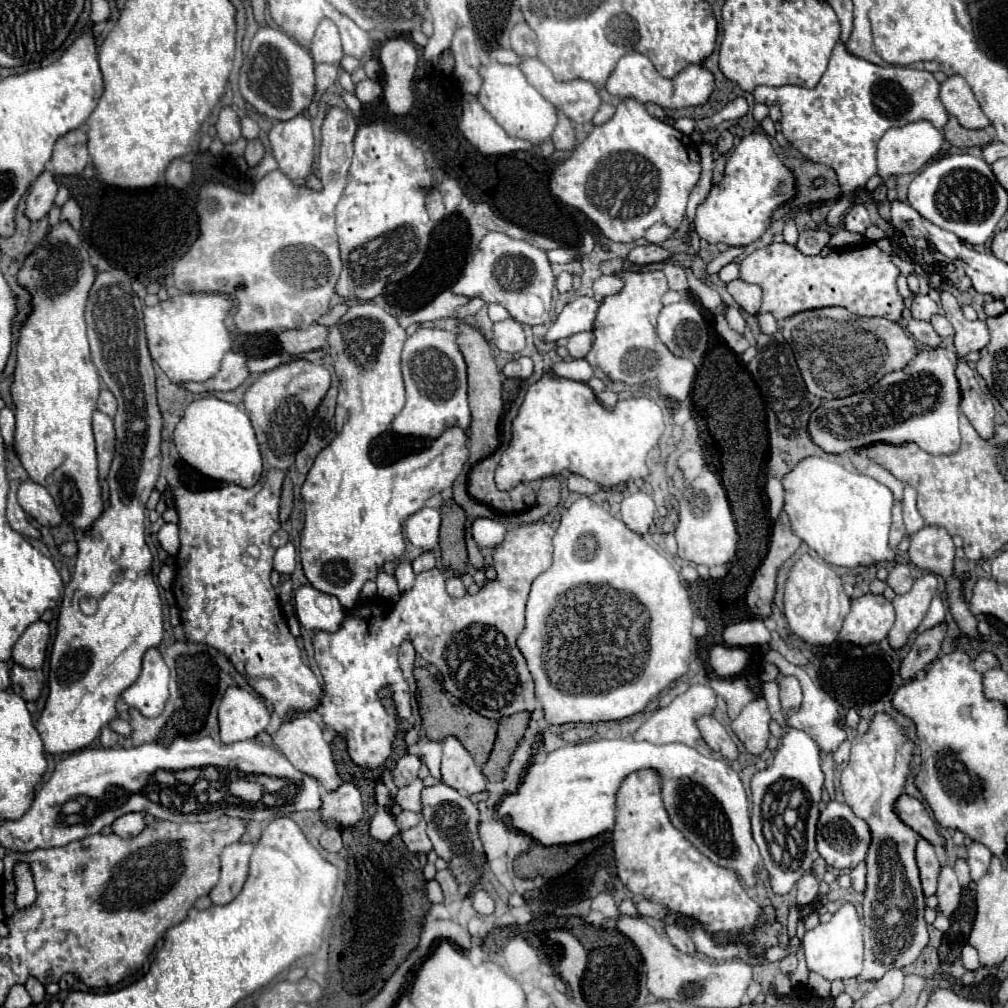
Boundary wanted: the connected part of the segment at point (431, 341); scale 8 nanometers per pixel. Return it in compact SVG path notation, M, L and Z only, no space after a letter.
M419 327L403 347L401 357L407 401L403 411L393 419L393 431L401 435L439 437L447 427L461 425L469 431L471 415L467 405L467 373L461 351L455 343L455 333L431 327Z

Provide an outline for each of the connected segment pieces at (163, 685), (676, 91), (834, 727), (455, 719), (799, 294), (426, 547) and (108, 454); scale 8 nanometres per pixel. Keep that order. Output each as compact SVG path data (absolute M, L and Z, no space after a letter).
M151 647L143 655L143 671L139 679L123 693L123 699L129 707L135 707L145 713L145 717L157 717L169 697L167 683L169 667L165 665L159 649Z
M631 51L619 59L615 71L607 79L605 89L611 95L631 97L631 99L637 99L639 103L655 103L663 109L681 109L681 107L703 105L709 99L709 95L713 91L713 75L699 65L687 65L673 79L665 79L655 71L649 57L645 57L643 53Z
M769 649L769 651L765 653L765 659L767 662L776 665L783 675L793 675L793 677L797 677L799 683L801 683L801 687L803 687L803 703L801 703L801 707L799 707L797 711L791 713L791 717L787 719L787 725L809 733L809 735L815 739L815 743L817 743L823 751L827 751L827 753L831 753L831 749L837 749L837 747L847 739L845 729L837 725L837 719L839 719L837 703L835 703L823 689L819 689L819 687L809 679L809 675L805 675L805 671L803 671L801 667L791 665L791 663L789 663L785 657L781 657L777 651Z
M415 667L413 673L417 679L417 703L419 703L419 713L423 719L423 729L427 733L427 739L441 741L447 735L453 735L461 741L461 745L485 745L485 757L473 757L475 763L481 767L489 757L489 749L493 747L497 721L489 721L487 717L481 717L473 709L469 709L463 701L447 693L443 685L425 667Z
M771 243L741 261L739 279L757 285L763 291L761 313L771 313L777 321L789 319L801 311L837 305L849 309L853 315L899 321L905 303L895 285L897 277L899 267L893 263L893 255L887 255L875 243L843 247L839 251L833 249L825 257L803 255L797 245Z
M423 507L405 521L405 535L415 547L423 551L431 551L437 547L439 523L441 523L439 509Z
M95 411L93 413L93 433L95 433L95 443L97 443L99 479L105 479L113 460L113 449L115 449L113 419L101 411Z

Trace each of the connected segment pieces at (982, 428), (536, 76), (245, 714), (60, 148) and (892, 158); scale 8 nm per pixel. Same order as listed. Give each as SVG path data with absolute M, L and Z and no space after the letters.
M967 363L957 367L957 377L959 377L959 383L961 383L961 391L963 391L961 411L971 421L971 425L975 427L979 437L989 441L995 435L993 403L983 393L981 385L975 379L975 371Z
M521 57L519 69L525 73L527 81L549 103L553 103L561 113L565 113L575 123L591 121L597 107L601 105L595 85L591 85L589 81L579 81L579 79L571 83L555 81L549 67L545 67L535 57Z
M229 687L219 705L221 741L253 739L269 725L269 709L243 687Z
M75 129L73 133L67 133L61 137L53 149L53 169L59 175L75 175L85 169L89 163L89 151L87 151L87 131Z
M917 121L917 123L897 127L897 129L889 129L889 133L885 133L885 137L881 137L881 141L877 145L877 167L879 167L881 185L873 191L875 201L885 201L887 199L887 195L883 195L887 179L891 179L895 175L919 171L941 149L943 141L945 141L943 133L939 129L935 129L929 121Z

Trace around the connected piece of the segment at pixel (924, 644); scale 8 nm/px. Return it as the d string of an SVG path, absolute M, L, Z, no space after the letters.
M939 623L923 633L919 633L907 653L907 657L901 663L901 677L905 681L913 679L917 675L917 671L925 669L931 661L937 659L937 653L941 649L941 643L945 639L947 633L947 623Z

